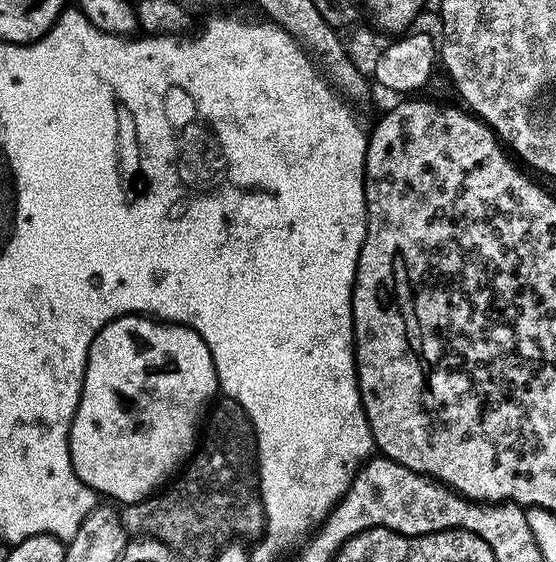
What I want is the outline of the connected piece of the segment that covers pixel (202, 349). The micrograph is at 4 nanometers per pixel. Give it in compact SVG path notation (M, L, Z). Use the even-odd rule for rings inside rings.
M123 316L110 322L110 326L106 326L102 330L102 334L98 334L98 338L94 338L94 346L90 346L90 358L86 366L82 398L78 406L78 414L72 423L72 465L78 478L82 478L82 482L86 486L90 486L101 497L109 496L110 499L117 500L117 502L112 502L120 506L140 504L144 500L151 500L191 461L197 451L198 437L201 435L202 425L209 415L210 405L217 399L219 392L220 379L214 366L212 348L206 346L206 342L194 330L184 328L180 324L161 322L146 316Z

